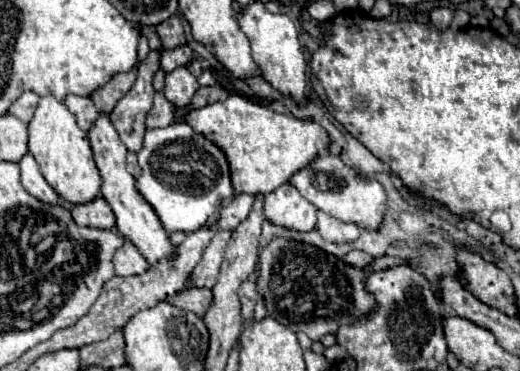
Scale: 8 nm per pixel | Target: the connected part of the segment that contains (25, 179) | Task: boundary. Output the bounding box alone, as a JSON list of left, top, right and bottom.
[19,152,59,204]

